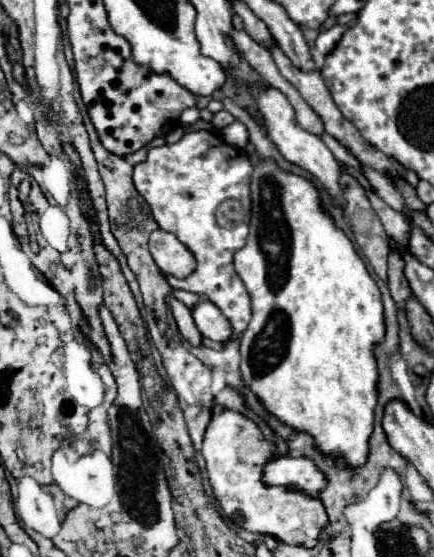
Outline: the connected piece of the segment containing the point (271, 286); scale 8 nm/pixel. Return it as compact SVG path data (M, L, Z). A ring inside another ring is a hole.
M255 160L255 170L251 174L251 198L253 198L253 210L251 210L251 232L247 238L247 244L235 252L235 270L241 276L245 288L251 296L251 308L253 318L247 326L247 330L241 334L241 376L245 386L259 398L263 408L275 416L281 424L293 428L295 432L305 432L315 440L315 446L321 454L337 454L343 462L349 462L349 466L361 466L365 458L369 456L369 436L373 432L373 416L375 416L375 404L377 404L377 364L373 358L373 348L377 342L383 340L385 324L383 324L383 304L381 294L373 278L369 276L363 260L353 250L351 240L335 228L333 220L321 210L319 204L319 192L313 186L313 182L283 172L275 166L273 160Z

